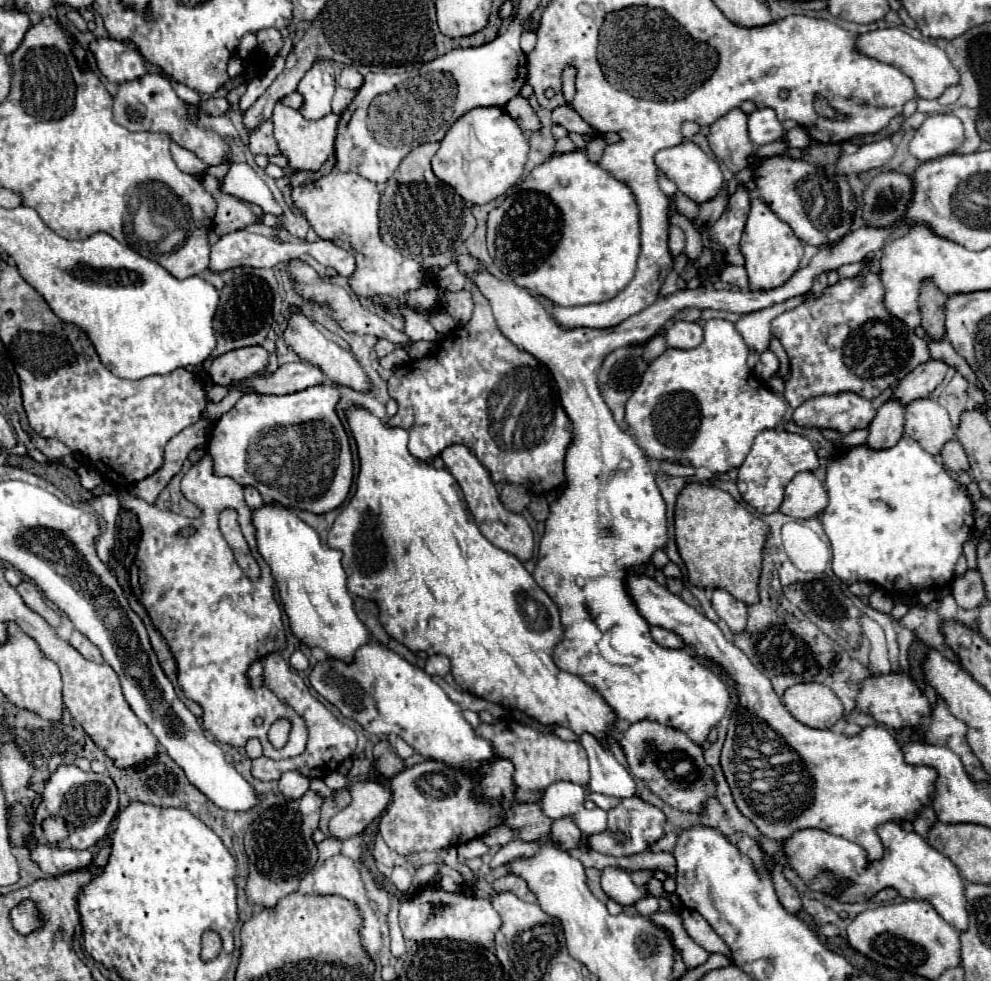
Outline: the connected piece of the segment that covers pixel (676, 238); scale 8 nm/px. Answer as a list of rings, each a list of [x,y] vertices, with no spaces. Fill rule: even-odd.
[[[672,225],[672,227],[670,227],[670,251],[672,251],[674,257],[680,255],[680,253],[684,251],[684,243],[686,243],[686,235],[684,235],[684,231],[682,231],[680,227]]]

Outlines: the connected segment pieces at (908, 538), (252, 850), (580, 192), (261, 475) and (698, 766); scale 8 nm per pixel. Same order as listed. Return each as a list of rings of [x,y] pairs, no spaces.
[[[902,437],[894,447],[874,451],[866,445],[848,449],[832,461],[826,471],[828,507],[822,525],[832,545],[832,569],[844,583],[868,581],[886,591],[922,591],[942,587],[954,579],[954,567],[962,555],[962,545],[974,527],[974,507],[960,483],[952,479],[932,455],[912,437]]]
[[[306,791],[300,799],[270,807],[250,825],[244,837],[246,855],[250,859],[250,875],[246,883],[246,897],[254,905],[274,907],[278,899],[294,893],[306,873],[318,861],[318,849],[312,833],[318,829],[322,799],[314,791]]]
[[[586,151],[556,155],[538,165],[512,193],[488,215],[488,245],[494,265],[532,295],[544,295],[556,305],[576,307],[602,303],[618,295],[634,277],[640,253],[640,213],[636,195],[600,163],[592,163]]]
[[[314,385],[298,393],[290,395],[258,395],[248,393],[240,397],[240,401],[224,413],[210,435],[210,455],[214,459],[214,473],[228,475],[236,479],[240,485],[258,487],[260,495],[266,503],[278,501],[286,507],[306,509],[312,513],[328,513],[340,507],[352,485],[354,465],[348,434],[336,413],[336,405],[340,401],[340,391],[330,385]]]
[[[644,719],[640,723],[630,725],[622,733],[620,747],[626,753],[626,761],[634,777],[642,779],[652,789],[652,793],[656,793],[674,809],[698,813],[700,807],[710,797],[714,797],[714,781],[712,781],[714,773],[708,765],[704,771],[702,747],[692,743],[682,731]]]

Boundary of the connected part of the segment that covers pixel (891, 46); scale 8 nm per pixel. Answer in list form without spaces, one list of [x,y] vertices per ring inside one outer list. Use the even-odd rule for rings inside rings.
[[[886,27],[886,29],[862,33],[858,37],[858,49],[860,49],[860,53],[864,53],[868,57],[874,57],[882,63],[894,65],[896,69],[904,71],[914,81],[916,95],[920,99],[938,99],[948,87],[960,83],[960,73],[950,63],[944,49],[940,49],[938,45],[934,45],[930,41],[918,41],[896,27]]]

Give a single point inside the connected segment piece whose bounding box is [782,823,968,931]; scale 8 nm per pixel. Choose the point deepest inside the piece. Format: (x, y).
(917, 871)

